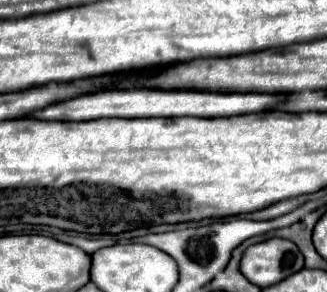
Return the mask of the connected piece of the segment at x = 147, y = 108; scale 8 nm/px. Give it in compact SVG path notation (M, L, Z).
M128 89L128 91L98 91L78 95L64 103L52 103L36 115L26 115L42 121L92 121L102 117L232 117L244 113L268 111L286 95L268 93L206 93L206 91L162 91L162 89Z

